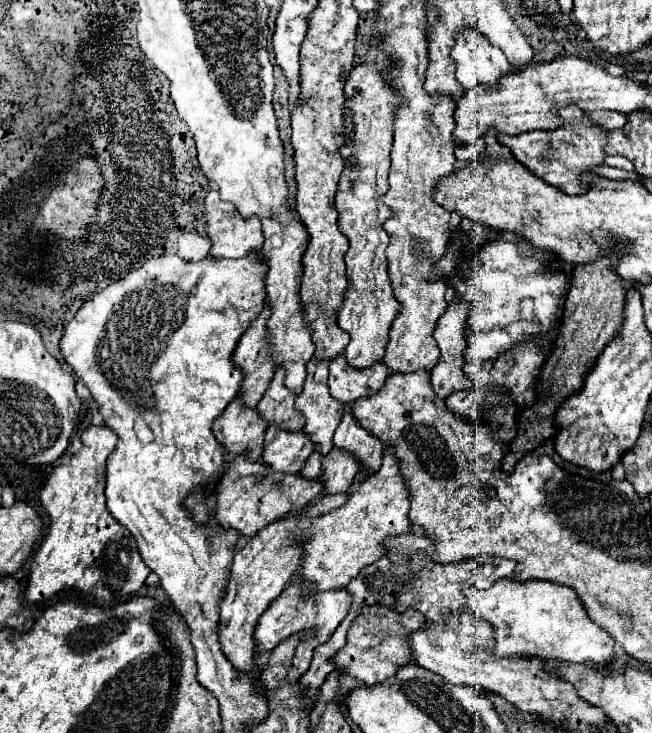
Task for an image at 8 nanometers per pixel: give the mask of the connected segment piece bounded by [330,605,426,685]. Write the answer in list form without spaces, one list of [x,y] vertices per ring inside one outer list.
[[[366,605],[362,615],[354,619],[354,625],[350,627],[346,637],[346,645],[330,661],[334,661],[336,669],[348,673],[358,681],[364,681],[366,685],[382,683],[384,679],[392,677],[398,667],[410,663],[406,633],[412,633],[422,625],[426,625],[426,621],[418,611],[398,613],[386,605]]]

